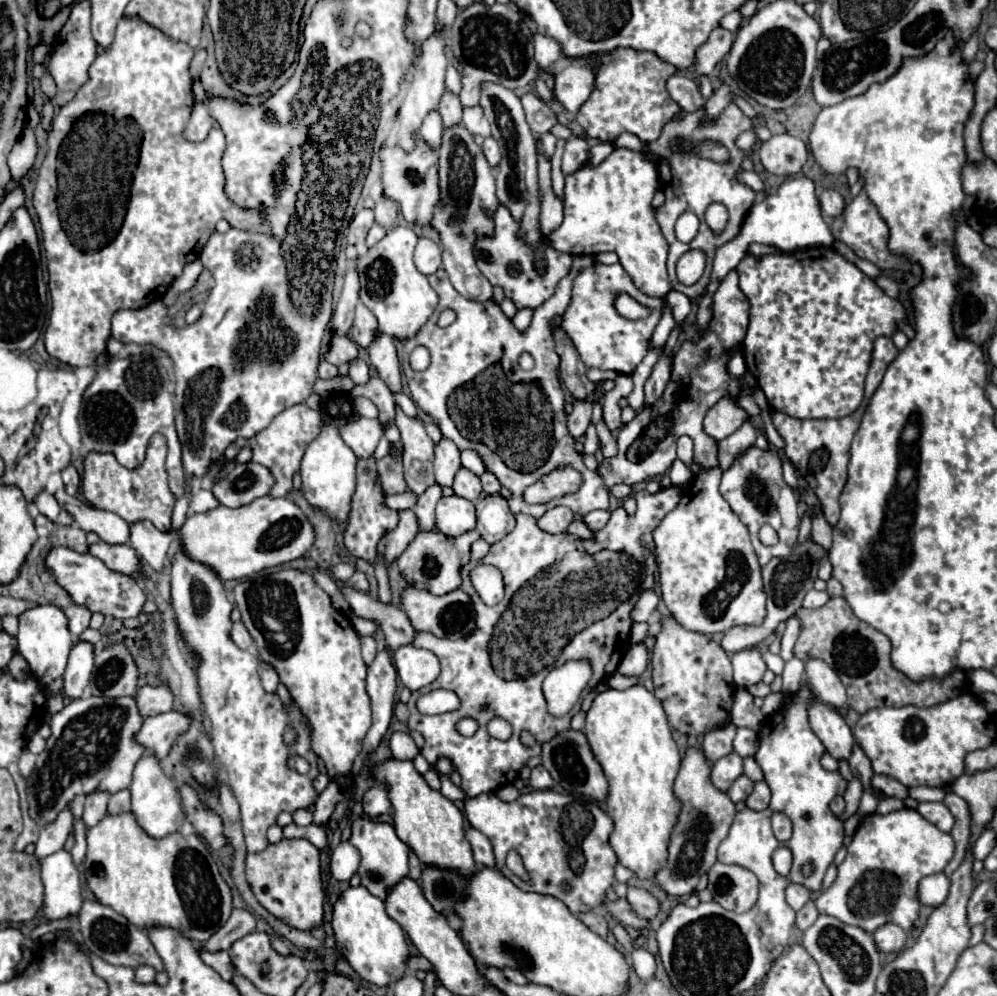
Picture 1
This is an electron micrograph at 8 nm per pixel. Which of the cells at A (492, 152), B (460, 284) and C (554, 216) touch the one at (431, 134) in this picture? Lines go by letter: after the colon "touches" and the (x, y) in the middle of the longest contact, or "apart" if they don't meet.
A: apart
B: touches (440, 140)
C: apart

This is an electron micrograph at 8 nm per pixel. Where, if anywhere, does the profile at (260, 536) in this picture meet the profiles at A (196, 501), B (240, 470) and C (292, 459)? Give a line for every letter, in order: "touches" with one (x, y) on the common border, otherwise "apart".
A: touches (204, 511)
B: touches (243, 505)
C: touches (278, 497)

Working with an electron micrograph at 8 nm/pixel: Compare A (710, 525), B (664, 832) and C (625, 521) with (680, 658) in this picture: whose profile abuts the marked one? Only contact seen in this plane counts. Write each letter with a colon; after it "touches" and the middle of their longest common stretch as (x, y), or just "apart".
A: touches (690, 629)
B: touches (664, 711)
C: apart

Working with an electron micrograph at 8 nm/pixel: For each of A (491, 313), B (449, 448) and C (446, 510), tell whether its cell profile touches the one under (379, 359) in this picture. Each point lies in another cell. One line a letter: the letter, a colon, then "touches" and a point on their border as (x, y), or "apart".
A: touches (400, 368)
B: apart
C: apart

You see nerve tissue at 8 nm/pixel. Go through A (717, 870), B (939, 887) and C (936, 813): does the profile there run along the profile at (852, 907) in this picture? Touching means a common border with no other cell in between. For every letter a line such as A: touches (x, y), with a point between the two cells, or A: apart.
A: apart
B: touches (920, 881)
C: touches (931, 822)

